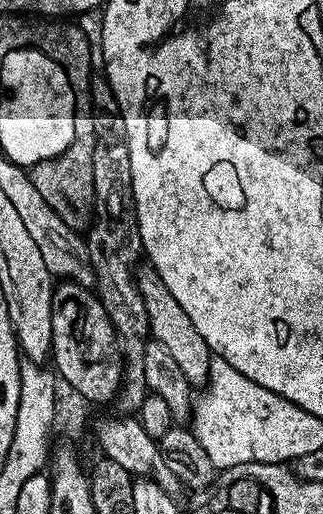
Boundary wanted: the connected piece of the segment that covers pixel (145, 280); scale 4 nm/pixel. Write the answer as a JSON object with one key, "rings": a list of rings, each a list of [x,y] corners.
{"rings":[[[140,266],[137,278],[139,292],[145,301],[145,313],[149,317],[150,338],[161,341],[161,345],[165,345],[165,349],[169,349],[169,354],[177,360],[181,373],[185,373],[185,377],[192,385],[206,384],[213,362],[209,345],[203,340],[201,333],[197,333],[193,321],[189,321],[185,309],[181,309],[181,305],[177,305],[177,297],[173,297],[173,293],[169,293],[169,289],[165,289],[165,281],[161,281],[161,277],[156,273],[154,267]]]}

